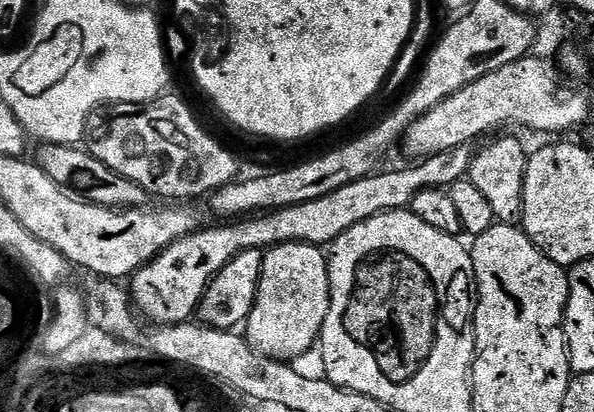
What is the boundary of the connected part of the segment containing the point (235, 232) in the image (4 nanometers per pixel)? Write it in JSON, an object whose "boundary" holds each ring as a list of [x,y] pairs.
{"boundary":[[[471,148],[451,149],[445,153],[439,153],[433,157],[423,158],[413,169],[396,169],[393,173],[377,171],[370,177],[363,177],[354,183],[346,183],[346,187],[338,187],[338,191],[330,191],[330,195],[322,195],[322,199],[310,199],[310,203],[298,203],[290,207],[274,209],[265,214],[254,215],[249,219],[242,219],[235,223],[226,223],[222,228],[207,229],[184,236],[176,240],[170,247],[164,249],[152,261],[149,261],[130,279],[130,299],[136,311],[151,324],[157,325],[180,325],[189,322],[197,312],[198,304],[213,277],[221,271],[227,263],[242,251],[259,249],[267,251],[273,245],[285,245],[286,243],[306,243],[321,247],[331,246],[333,241],[350,227],[362,223],[379,213],[392,213],[396,209],[408,209],[411,206],[414,195],[423,189],[448,189],[455,181],[463,181],[467,178],[468,168],[472,165],[474,156]]]}

